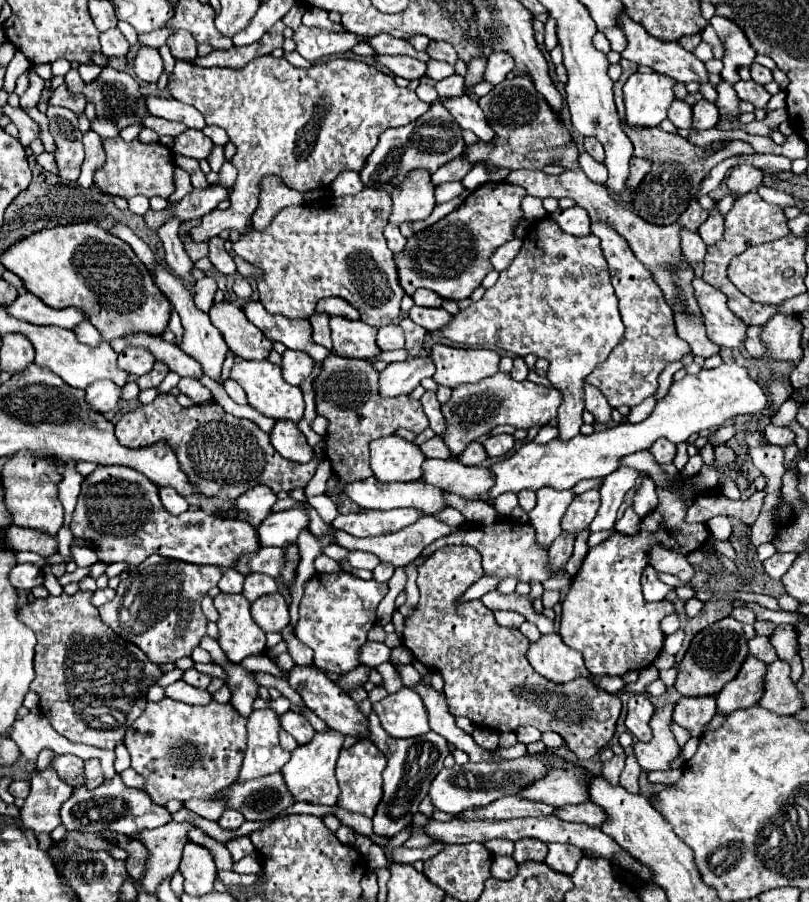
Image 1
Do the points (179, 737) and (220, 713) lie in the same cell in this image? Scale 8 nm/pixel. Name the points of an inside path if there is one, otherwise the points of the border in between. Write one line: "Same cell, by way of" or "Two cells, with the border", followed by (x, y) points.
Same cell, by way of (196, 719)

